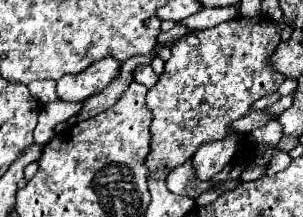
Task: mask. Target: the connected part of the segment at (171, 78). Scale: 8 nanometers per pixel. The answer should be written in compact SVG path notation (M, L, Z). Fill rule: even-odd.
M236 18L194 32L198 34L184 36L170 48L172 56L164 66L164 74L146 94L146 104L154 114L148 170L158 166L176 168L192 158L200 144L228 136L228 124L246 116L252 102L284 82L284 76L268 66L268 56L280 44L278 24L270 18Z

